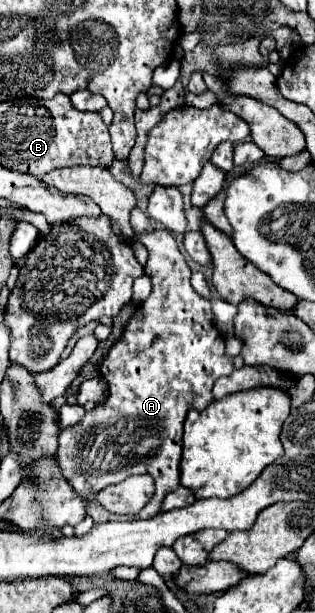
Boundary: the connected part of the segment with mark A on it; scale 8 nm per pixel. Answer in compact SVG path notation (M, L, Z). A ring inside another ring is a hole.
M167 230L135 232L135 234L133 234L133 240L145 244L145 248L149 250L149 260L147 260L147 264L145 264L145 274L151 278L153 292L151 292L151 296L139 306L139 310L135 312L135 316L127 322L123 336L113 344L113 348L109 350L107 358L105 358L105 360L101 362L101 366L99 366L99 372L101 372L101 376L105 378L107 388L109 388L107 400L101 402L101 404L97 404L91 412L87 412L85 418L83 418L83 422L79 422L77 426L61 430L61 434L59 434L57 460L61 462L61 472L65 474L65 478L69 478L71 486L73 486L79 494L91 494L91 492L103 490L105 486L123 482L125 478L129 478L129 476L133 476L133 474L151 474L153 480L155 480L155 488L157 488L157 490L155 490L155 496L151 498L151 502L149 502L137 516L133 516L133 518L137 518L137 520L139 520L139 518L143 520L143 518L153 518L155 514L159 514L165 496L167 496L169 492L181 488L181 468L179 468L179 466L181 466L181 454L183 454L183 422L185 422L185 416L187 416L187 412L189 412L191 408L205 408L209 402L213 402L213 394L211 394L213 382L215 382L217 378L227 376L227 374L233 372L233 360L225 356L225 340L223 340L223 336L219 334L219 330L215 328L213 312L211 312L211 300L199 296L199 294L193 290L193 286L191 286L191 270L189 270L189 266L187 266L187 262L185 262L185 258L183 258L183 254L181 254L179 248L177 248L177 242L175 242L173 234L167 232ZM115 446L129 446L129 448L121 454L121 464L119 464L119 454L117 454L117 464L115 464Z

